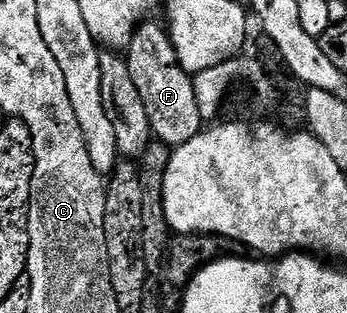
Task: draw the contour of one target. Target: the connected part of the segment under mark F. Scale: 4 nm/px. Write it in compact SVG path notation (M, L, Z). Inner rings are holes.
M156 20L145 21L136 27L136 35L126 47L126 61L130 76L134 76L134 85L138 87L138 96L142 96L142 104L146 104L153 135L165 146L175 148L201 133L202 113L193 75L187 74L177 64L176 50L172 47L167 29L152 21Z

